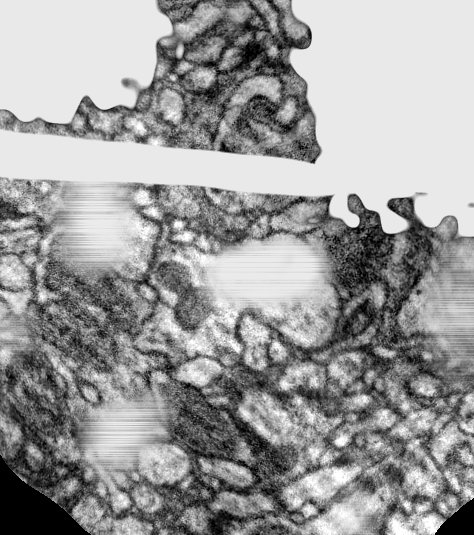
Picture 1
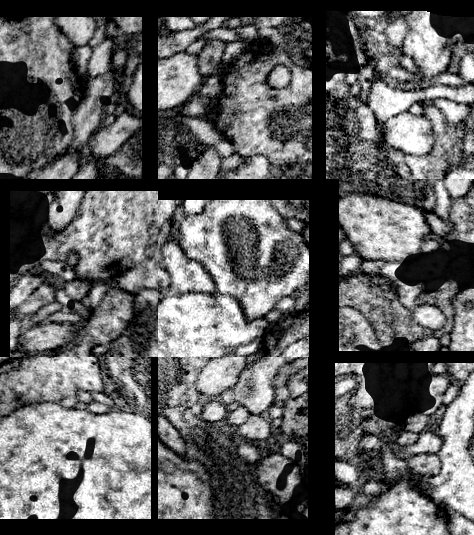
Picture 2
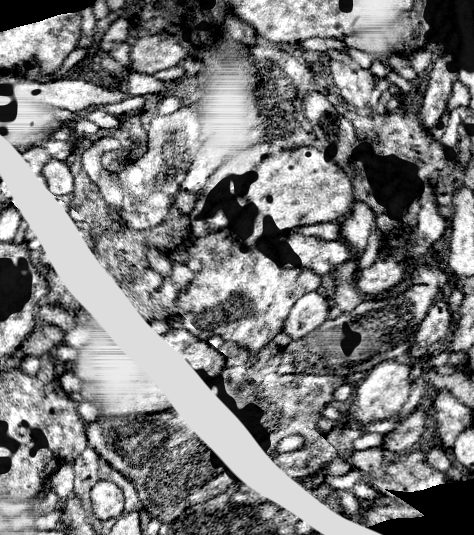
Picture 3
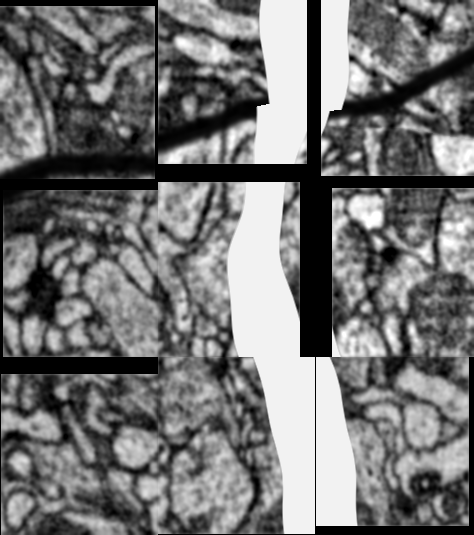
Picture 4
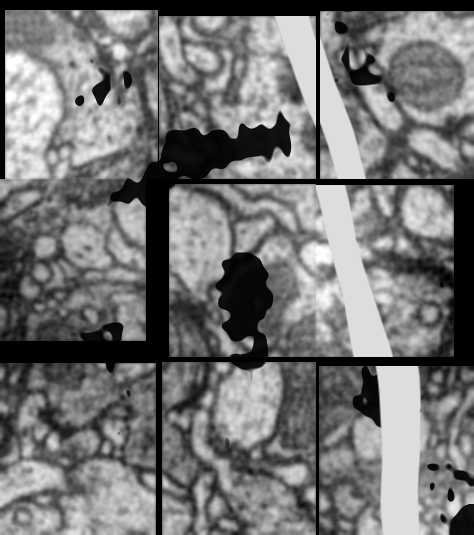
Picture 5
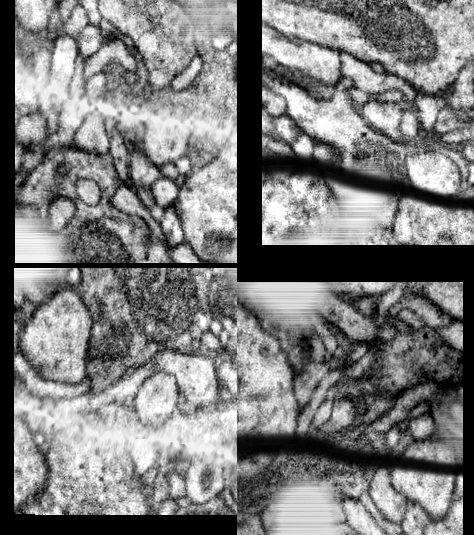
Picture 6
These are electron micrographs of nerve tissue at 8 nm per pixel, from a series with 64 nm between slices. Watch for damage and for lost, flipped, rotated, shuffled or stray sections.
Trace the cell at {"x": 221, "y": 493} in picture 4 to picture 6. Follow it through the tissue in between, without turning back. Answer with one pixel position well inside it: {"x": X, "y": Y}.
{"x": 229, "y": 213}

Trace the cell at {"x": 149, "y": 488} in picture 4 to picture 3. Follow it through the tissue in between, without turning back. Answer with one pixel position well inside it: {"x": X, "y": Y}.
{"x": 8, "y": 220}

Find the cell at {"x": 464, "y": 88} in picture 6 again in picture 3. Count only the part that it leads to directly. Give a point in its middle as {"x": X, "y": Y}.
{"x": 464, "y": 385}

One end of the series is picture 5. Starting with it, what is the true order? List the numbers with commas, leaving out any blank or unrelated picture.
5, 2, 1, 3, 6, 4

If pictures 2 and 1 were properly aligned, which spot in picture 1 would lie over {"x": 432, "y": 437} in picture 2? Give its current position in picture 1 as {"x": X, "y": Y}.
{"x": 238, "y": 13}

